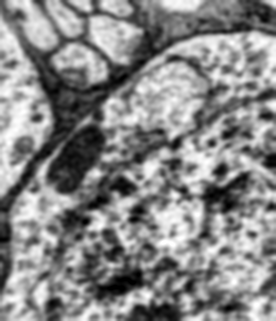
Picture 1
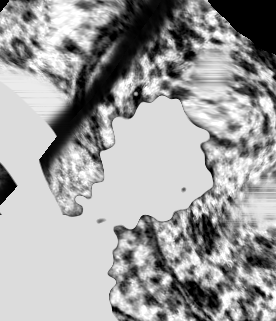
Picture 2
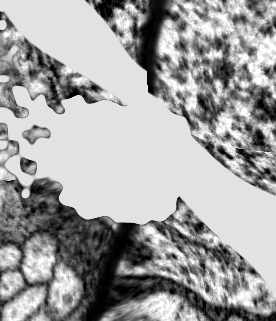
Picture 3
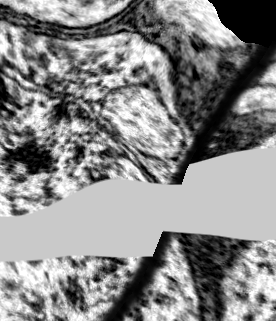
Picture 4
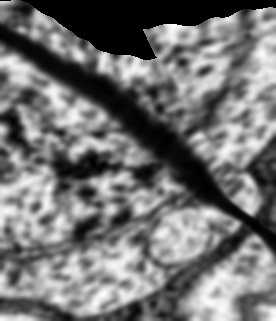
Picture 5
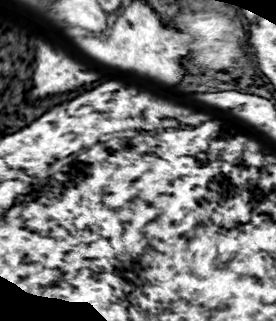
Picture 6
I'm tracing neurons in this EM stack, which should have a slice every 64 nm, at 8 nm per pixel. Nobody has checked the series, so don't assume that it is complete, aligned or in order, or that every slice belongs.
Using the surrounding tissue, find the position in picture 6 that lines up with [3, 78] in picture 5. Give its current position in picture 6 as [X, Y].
[271, 301]

